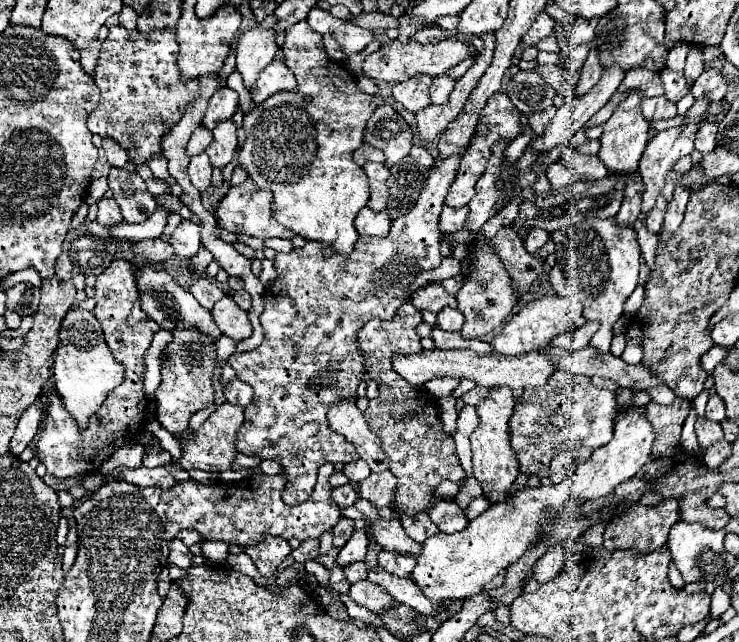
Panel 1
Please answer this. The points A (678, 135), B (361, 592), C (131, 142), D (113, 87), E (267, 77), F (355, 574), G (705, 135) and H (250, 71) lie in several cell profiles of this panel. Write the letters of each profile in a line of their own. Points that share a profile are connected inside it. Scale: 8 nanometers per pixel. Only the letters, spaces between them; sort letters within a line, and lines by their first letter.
A
B
C D
E
F
G
H

